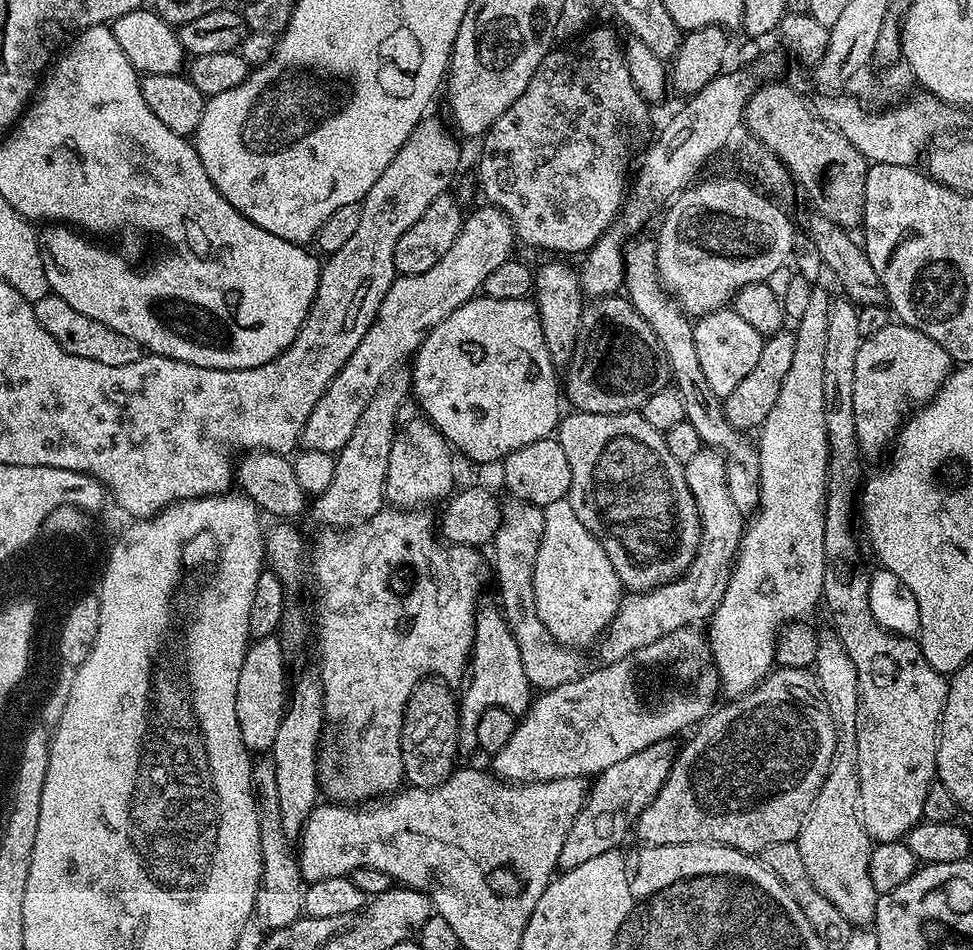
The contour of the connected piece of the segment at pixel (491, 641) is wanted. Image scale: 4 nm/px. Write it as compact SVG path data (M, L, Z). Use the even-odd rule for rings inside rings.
M495 607L477 611L476 633L472 643L472 655L463 685L464 696L459 697L461 717L475 718L491 708L501 708L520 718L532 706L534 689L522 667L522 654L518 654L518 642L508 628L508 621Z

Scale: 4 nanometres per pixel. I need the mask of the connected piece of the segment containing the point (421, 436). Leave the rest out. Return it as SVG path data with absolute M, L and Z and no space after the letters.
M426 418L411 420L399 425L396 437L390 446L390 462L386 465L386 486L384 499L393 508L401 510L420 510L432 506L435 500L443 501L453 491L452 483L456 480L456 472L452 469L454 449L445 436Z

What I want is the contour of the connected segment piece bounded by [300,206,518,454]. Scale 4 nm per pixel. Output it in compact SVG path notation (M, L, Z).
M483 206L470 211L464 217L464 225L460 227L458 238L454 238L454 246L430 266L430 270L422 270L422 274L409 276L397 275L396 280L386 290L386 298L382 298L382 306L378 306L378 314L374 322L362 334L362 342L358 342L358 350L350 354L346 366L338 370L332 379L332 385L318 398L318 406L310 410L306 424L300 435L300 444L304 448L321 448L324 452L337 453L343 444L354 434L354 426L358 426L358 418L362 418L362 410L370 406L370 398L390 370L394 366L405 363L419 348L420 343L458 306L473 299L483 289L486 278L498 270L507 260L513 259L512 247L517 247L516 231L506 213L500 208Z

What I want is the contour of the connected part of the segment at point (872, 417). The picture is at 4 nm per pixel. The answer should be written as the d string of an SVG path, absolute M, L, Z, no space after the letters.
M890 322L878 334L870 334L860 341L860 349L854 358L854 426L858 434L860 451L865 457L876 456L893 443L894 437L906 414L925 405L935 396L941 384L953 371L952 357L922 330L914 330L909 324Z

